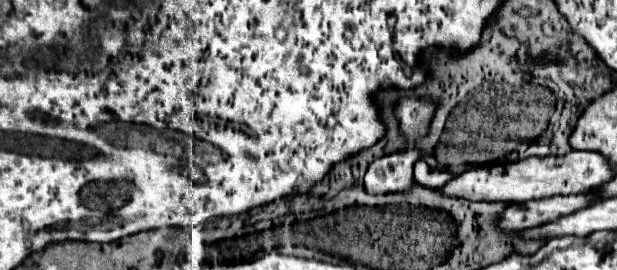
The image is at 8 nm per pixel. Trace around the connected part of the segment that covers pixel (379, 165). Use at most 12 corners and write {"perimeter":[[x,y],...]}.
{"perimeter":[[414,150],[374,160],[364,178],[368,194],[408,192]]}

